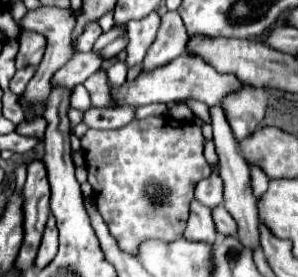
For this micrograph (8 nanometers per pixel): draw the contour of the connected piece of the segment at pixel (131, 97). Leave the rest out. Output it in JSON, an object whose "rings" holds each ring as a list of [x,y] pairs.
{"rings":[[[182,53],[176,57],[170,65],[164,65],[164,69],[156,69],[152,73],[140,73],[138,79],[132,83],[124,83],[120,89],[112,91],[112,97],[120,101],[120,105],[148,105],[148,103],[170,103],[170,101],[180,101],[180,99],[198,99],[204,101],[206,105],[220,105],[224,97],[230,93],[236,93],[242,89],[242,81],[234,75],[222,75],[204,61],[198,61],[198,57],[190,57],[188,53]]]}

